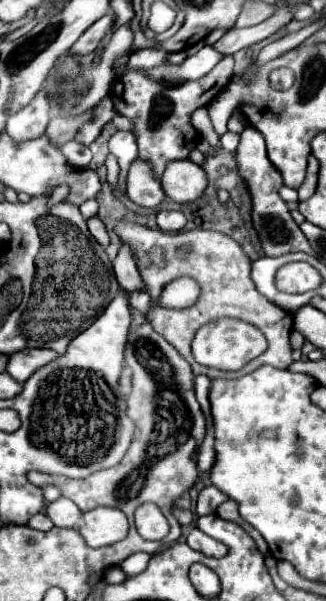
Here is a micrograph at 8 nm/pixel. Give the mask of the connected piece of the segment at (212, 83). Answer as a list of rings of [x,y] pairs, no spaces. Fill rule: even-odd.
[[[227,55],[223,57],[223,61],[215,65],[211,73],[207,73],[199,81],[185,81],[181,85],[163,85],[163,83],[155,83],[153,79],[141,73],[127,73],[115,81],[111,89],[111,99],[115,103],[115,109],[121,115],[129,117],[129,121],[133,121],[131,131],[137,137],[139,159],[145,159],[151,165],[153,175],[157,179],[163,175],[165,165],[169,161],[189,157],[189,153],[195,147],[195,139],[199,139],[199,133],[191,123],[191,113],[199,107],[207,107],[211,99],[231,81],[231,77],[233,77],[233,57]],[[209,89],[211,95],[205,95]]]

